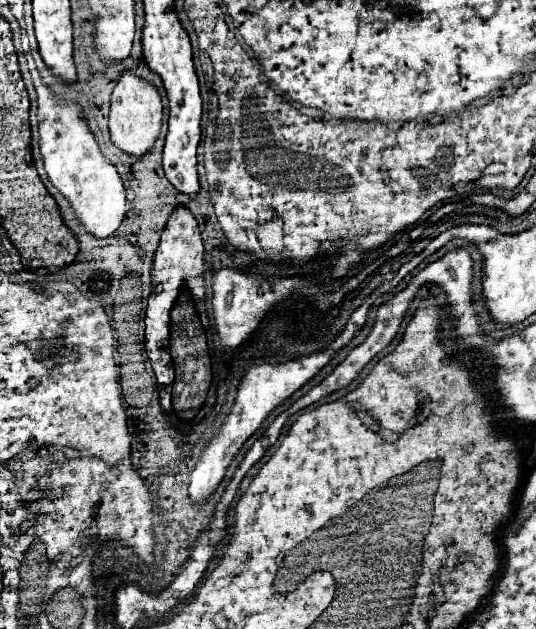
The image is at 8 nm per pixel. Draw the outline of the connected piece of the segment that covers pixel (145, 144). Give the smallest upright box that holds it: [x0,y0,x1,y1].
[109,71,163,155]

